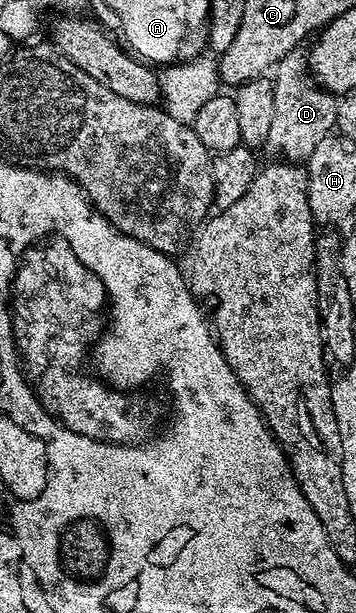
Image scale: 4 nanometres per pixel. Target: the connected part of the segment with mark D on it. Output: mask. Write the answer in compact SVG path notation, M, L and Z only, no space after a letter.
M294 50L286 54L271 72L275 115L271 117L267 148L289 162L308 160L311 150L315 150L315 146L319 146L319 142L337 127L338 97L318 85L309 71L308 59L299 53Z

